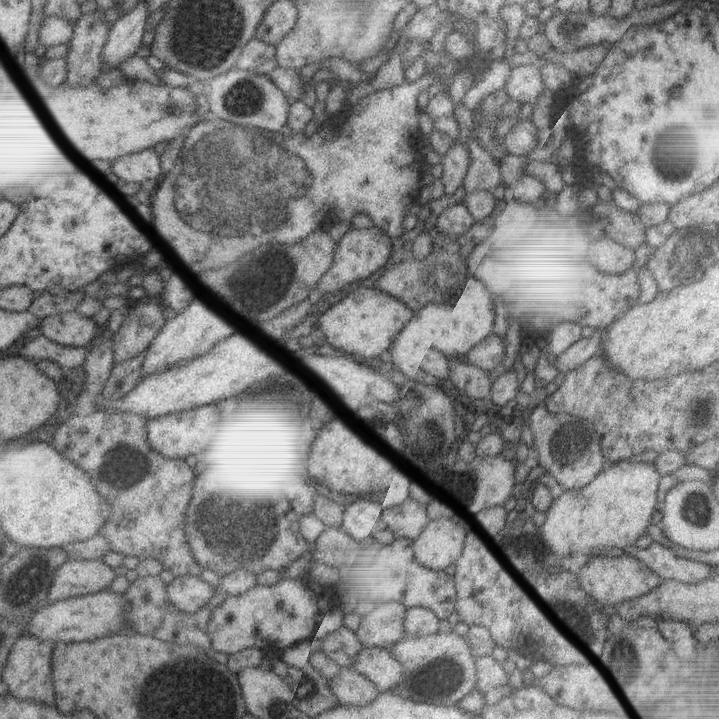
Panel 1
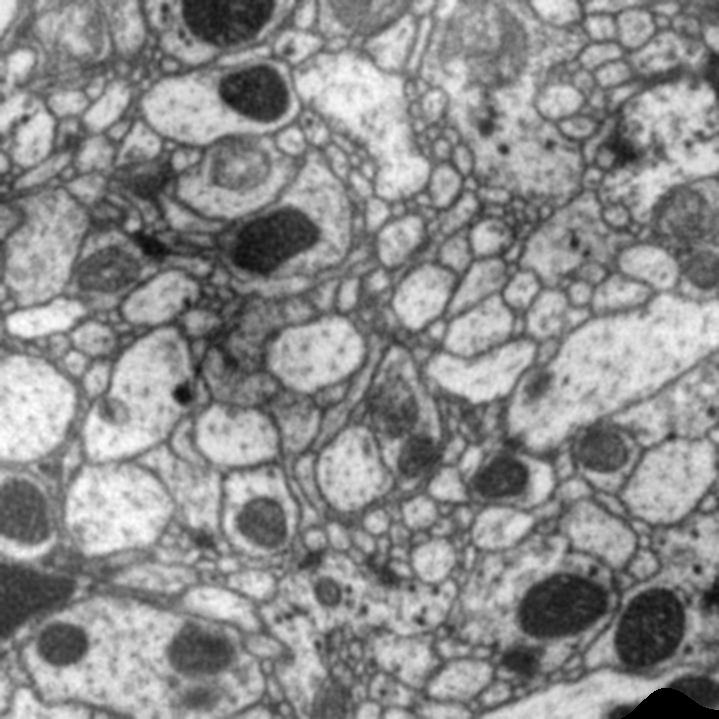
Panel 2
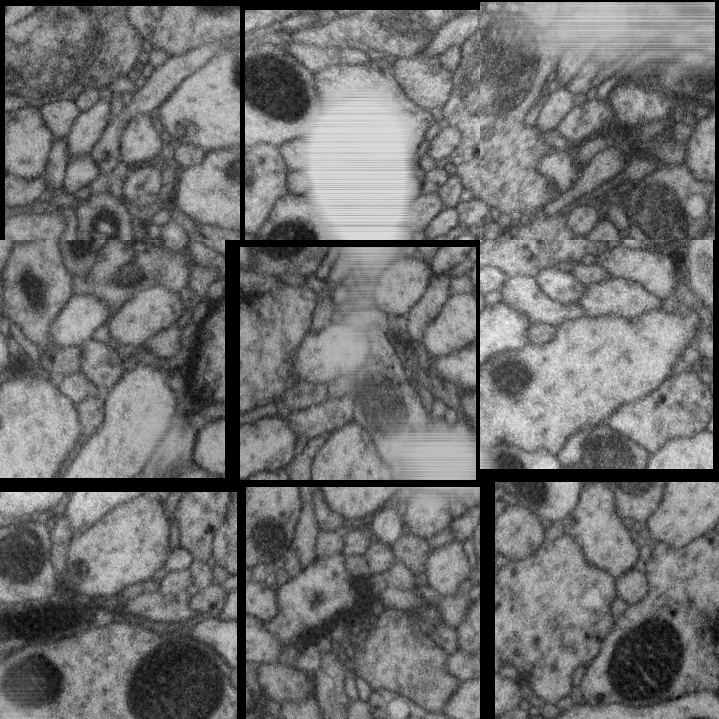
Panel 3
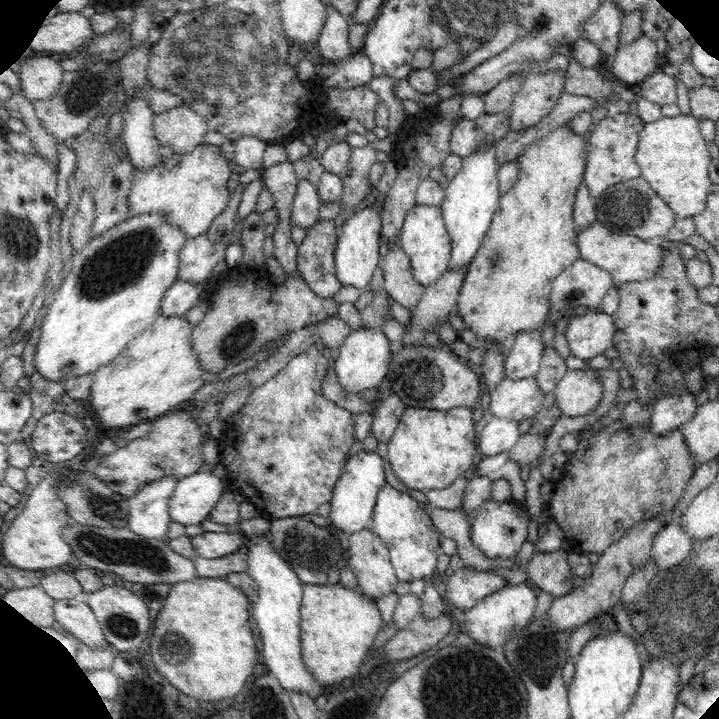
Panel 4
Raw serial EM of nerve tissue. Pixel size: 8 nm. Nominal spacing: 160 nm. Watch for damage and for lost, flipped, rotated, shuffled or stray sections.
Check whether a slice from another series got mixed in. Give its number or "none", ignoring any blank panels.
none

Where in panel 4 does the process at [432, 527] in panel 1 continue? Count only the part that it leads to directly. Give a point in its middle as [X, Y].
[578, 393]

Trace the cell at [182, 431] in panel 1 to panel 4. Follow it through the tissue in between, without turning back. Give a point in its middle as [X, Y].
[356, 493]

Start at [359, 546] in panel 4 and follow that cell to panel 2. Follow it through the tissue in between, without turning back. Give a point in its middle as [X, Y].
[197, 490]

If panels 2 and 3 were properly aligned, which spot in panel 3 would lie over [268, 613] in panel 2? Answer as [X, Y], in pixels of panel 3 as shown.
[255, 626]

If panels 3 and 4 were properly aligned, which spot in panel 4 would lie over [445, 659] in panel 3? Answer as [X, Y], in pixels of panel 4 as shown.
[639, 441]

